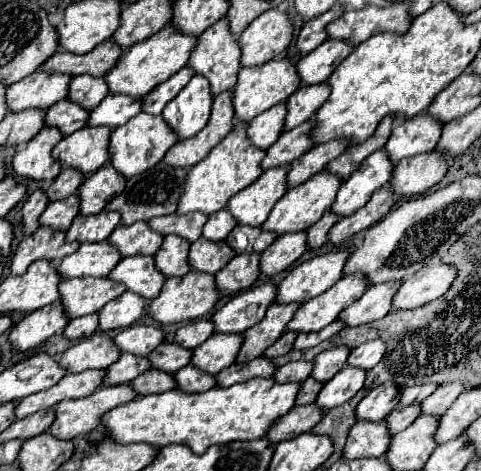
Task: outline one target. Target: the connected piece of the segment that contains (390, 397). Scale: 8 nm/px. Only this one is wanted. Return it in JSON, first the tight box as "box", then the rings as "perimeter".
{"box":[355,384,399,420],"perimeter":[[[381,384],[373,388],[355,410],[357,420],[385,420],[387,414],[397,406],[399,402],[399,390],[393,384]]]}

